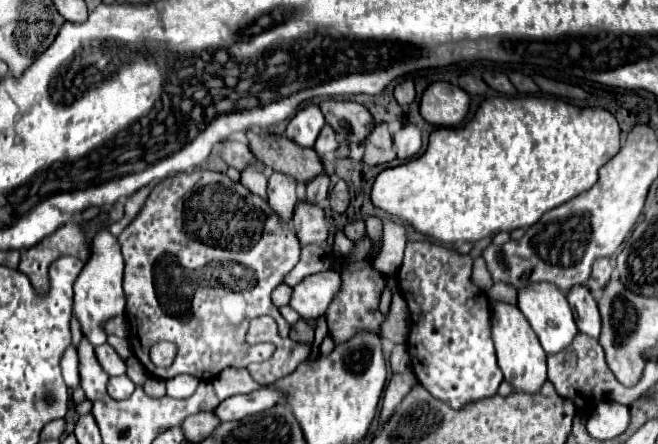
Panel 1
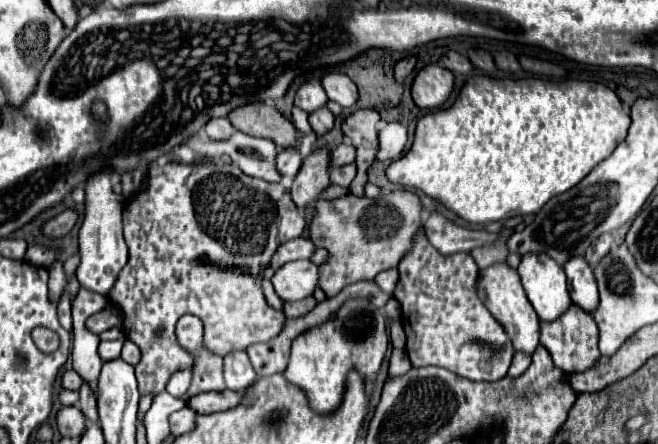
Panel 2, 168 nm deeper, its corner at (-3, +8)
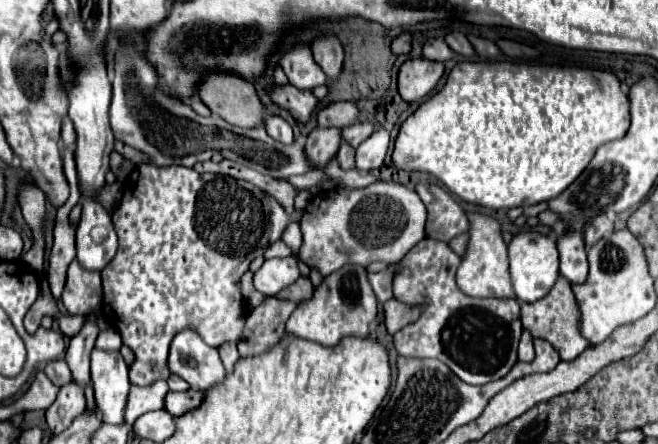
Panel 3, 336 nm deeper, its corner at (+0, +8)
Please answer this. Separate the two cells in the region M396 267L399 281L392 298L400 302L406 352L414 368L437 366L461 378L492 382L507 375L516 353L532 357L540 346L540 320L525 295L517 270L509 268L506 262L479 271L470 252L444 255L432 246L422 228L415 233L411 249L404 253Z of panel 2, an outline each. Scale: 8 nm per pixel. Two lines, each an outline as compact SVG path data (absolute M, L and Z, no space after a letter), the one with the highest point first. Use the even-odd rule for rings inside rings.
M422 228L415 233L411 249L404 253L396 267L399 281L392 298L400 302L400 322L406 335L406 352L414 368L437 366L449 370L453 375L477 382L497 381L507 375L516 352L505 330L479 299L477 279L480 271L470 252L444 255L432 246Z
M506 262L480 270L477 291L479 299L505 330L515 352L532 357L535 349L540 346L541 323L535 309L532 308L531 302L525 295L517 270L509 268Z

